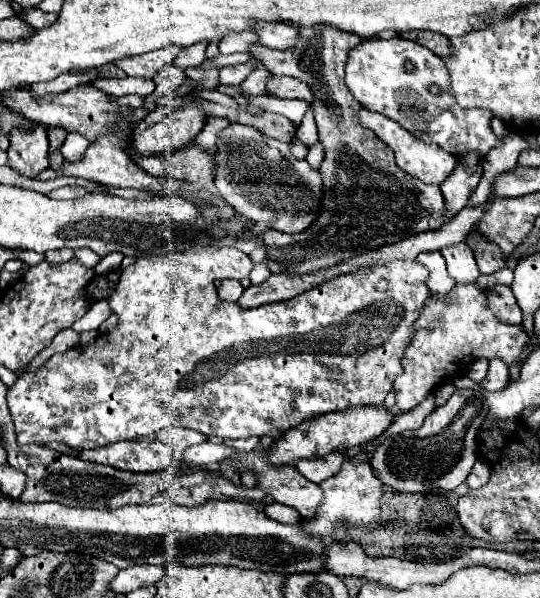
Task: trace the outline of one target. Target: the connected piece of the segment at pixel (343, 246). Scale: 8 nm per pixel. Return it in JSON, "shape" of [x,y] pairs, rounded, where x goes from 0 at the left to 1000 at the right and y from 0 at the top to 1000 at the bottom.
{"shape":[[[580,42],[576,48],[557,48],[557,55],[561,55],[561,69],[557,69],[546,82],[539,82],[539,85],[506,85],[506,82],[494,82],[494,79],[487,79],[487,75],[472,75],[472,79],[465,82],[465,89],[472,89],[472,92],[480,92],[480,95],[487,99],[487,109],[491,109],[502,122],[546,129],[546,132],[554,132],[554,135],[561,135],[561,139],[569,139],[569,142],[576,145],[576,152],[580,152],[580,159],[583,159],[583,166],[580,166],[580,172],[576,172],[576,186],[580,186],[583,206],[587,206],[587,212],[591,212],[591,236],[594,236],[594,242],[598,242],[598,249],[602,249],[602,266],[598,266],[598,273],[594,273],[591,289],[594,289],[594,299],[598,299],[598,333],[606,333],[609,339],[606,339],[606,336],[598,339],[598,353],[594,353],[594,356],[587,360],[587,366],[583,366],[565,386],[557,386],[554,393],[550,393],[550,390],[546,390],[546,393],[531,393],[531,390],[506,386],[506,383],[491,386],[491,390],[483,393],[483,406],[480,406],[480,410],[469,416],[469,423],[461,426],[465,436],[483,436],[483,440],[491,440],[502,457],[531,457],[531,460],[565,460],[565,457],[594,453],[594,450],[606,450],[606,446],[620,446],[624,440],[643,436],[643,433],[650,433],[650,430],[657,430],[657,426],[669,426],[669,423],[680,420],[680,416],[694,416],[694,413],[739,406],[739,403],[746,403],[746,400],[754,400],[754,396],[765,396],[765,393],[772,393],[772,390],[783,390],[783,386],[806,386],[806,383],[813,383],[820,373],[828,373],[828,370],[839,366],[839,360],[828,363],[824,333],[820,333],[820,323],[817,323],[813,309],[791,309],[791,306],[783,306],[780,299],[772,299],[772,296],[757,293],[754,286],[746,286],[746,283],[731,273],[731,263],[728,263],[724,249],[720,249],[687,216],[676,216],[676,212],[669,209],[669,202],[665,202],[669,172],[650,159],[650,152],[646,152],[643,142],[639,142],[639,105],[643,105],[646,85],[650,85],[654,79],[661,79],[661,75],[669,72],[669,65],[657,62],[654,55],[628,55],[628,48],[606,48],[606,42]]]}

